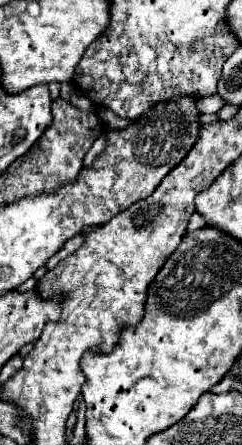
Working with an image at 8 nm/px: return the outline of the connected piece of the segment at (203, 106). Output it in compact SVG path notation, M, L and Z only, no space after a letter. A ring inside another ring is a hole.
M211 96L211 98L197 98L197 110L201 114L215 114L219 108L223 108L221 100L217 96Z

